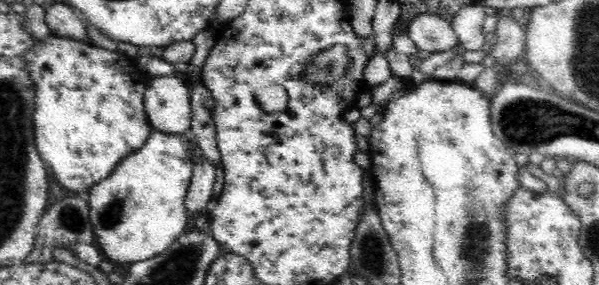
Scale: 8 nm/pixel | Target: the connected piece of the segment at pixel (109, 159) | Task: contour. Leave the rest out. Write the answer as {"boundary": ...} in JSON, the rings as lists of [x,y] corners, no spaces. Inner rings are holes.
{"boundary":[[[54,33],[29,48],[25,61],[35,85],[33,132],[37,150],[61,186],[86,196],[95,184],[111,174],[124,156],[141,148],[148,139],[153,128],[145,113],[143,96],[149,76],[135,67],[134,59],[118,50],[113,52],[91,42],[57,37]]]}

